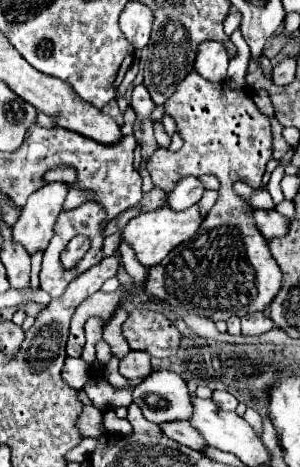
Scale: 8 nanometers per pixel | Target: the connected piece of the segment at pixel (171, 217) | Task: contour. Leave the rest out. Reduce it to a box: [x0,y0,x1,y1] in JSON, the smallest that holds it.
[120,205,202,269]

